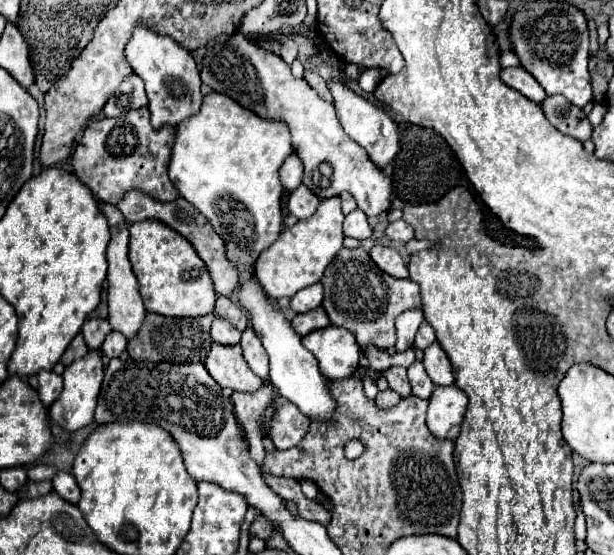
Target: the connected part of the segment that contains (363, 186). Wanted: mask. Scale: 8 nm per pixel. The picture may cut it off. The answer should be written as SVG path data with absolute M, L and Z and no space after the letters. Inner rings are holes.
M236 33L226 43L214 45L206 51L200 77L202 83L210 85L216 93L232 97L260 117L282 119L288 123L292 131L292 147L304 163L304 185L314 191L316 197L328 199L348 191L368 217L376 217L390 209L392 181L376 165L370 165L362 147L346 137L334 105L322 101L304 79L294 79L290 65L278 55L260 49L244 39L242 33Z

